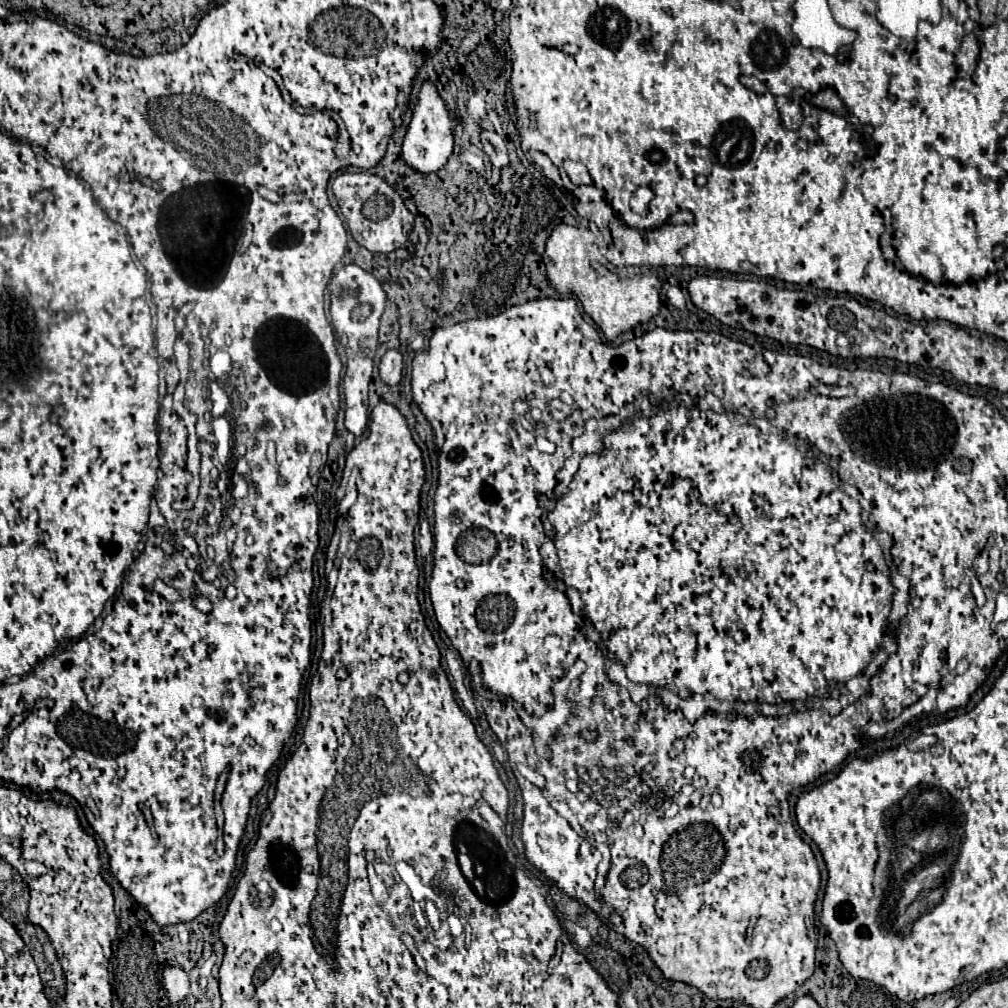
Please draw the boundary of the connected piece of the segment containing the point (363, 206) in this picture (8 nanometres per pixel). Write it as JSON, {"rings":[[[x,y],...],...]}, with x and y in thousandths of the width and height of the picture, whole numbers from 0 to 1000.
{"rings":[[[341,171],[333,175],[333,179],[329,181],[329,188],[347,224],[347,230],[357,244],[365,246],[367,250],[385,252],[403,240],[405,232],[401,228],[401,222],[403,218],[409,218],[409,214],[401,204],[401,198],[397,196],[397,192],[377,175],[371,175],[367,171],[353,171],[353,173]]]}

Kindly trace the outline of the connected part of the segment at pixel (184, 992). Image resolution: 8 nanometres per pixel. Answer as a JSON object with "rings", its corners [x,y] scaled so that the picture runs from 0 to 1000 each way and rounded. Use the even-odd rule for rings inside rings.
{"rings":[[[175,958],[163,962],[163,980],[171,994],[177,994],[188,986],[188,972],[187,966]]]}

